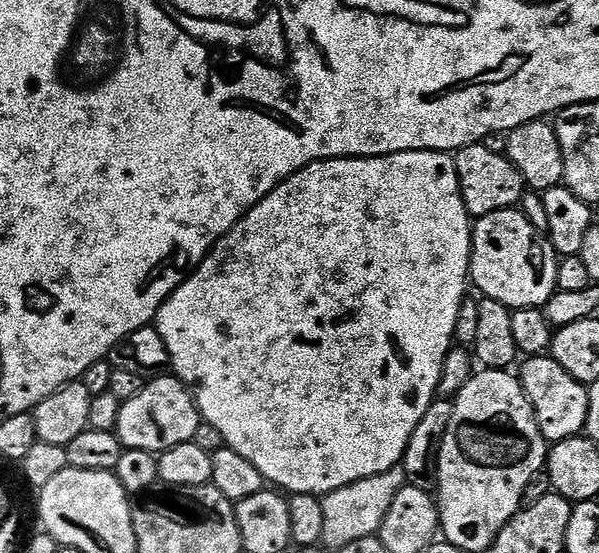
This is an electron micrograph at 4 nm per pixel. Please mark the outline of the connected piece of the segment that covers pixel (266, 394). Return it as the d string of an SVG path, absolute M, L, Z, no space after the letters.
M416 151L413 153L394 153L393 155L385 155L384 157L330 157L328 161L314 161L313 163L309 163L303 169L298 169L293 176L285 178L285 180L265 199L258 201L258 203L211 248L211 252L207 254L207 258L199 262L199 266L196 267L194 273L163 302L163 306L160 307L157 314L157 328L161 339L165 339L165 347L169 347L171 369L173 370L174 376L178 377L184 385L193 390L195 405L199 409L200 418L202 418L206 424L217 427L217 431L221 431L221 439L223 440L224 446L233 451L237 451L237 455L245 455L245 459L249 459L249 463L253 463L253 467L257 467L257 471L261 471L264 482L271 484L272 481L273 484L280 485L280 487L275 486L280 490L288 489L288 491L283 490L288 494L313 493L316 495L326 495L346 485L357 483L366 477L381 475L385 471L394 469L402 462L403 452L407 449L409 439L413 435L417 423L421 423L421 415L425 415L425 411L429 408L432 401L436 400L439 392L439 380L441 379L443 364L447 358L448 351L453 347L459 308L463 306L463 299L468 296L469 293L472 232L473 218L465 207L465 199L461 195L461 187L459 186L459 176L457 175L455 158L451 153Z

